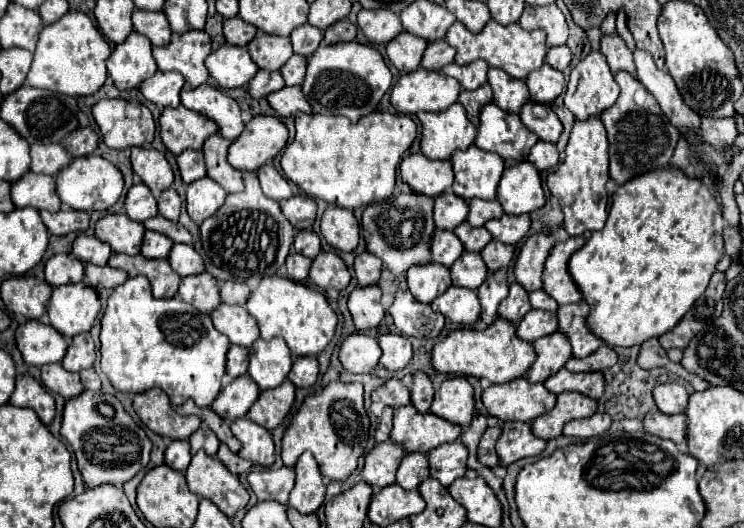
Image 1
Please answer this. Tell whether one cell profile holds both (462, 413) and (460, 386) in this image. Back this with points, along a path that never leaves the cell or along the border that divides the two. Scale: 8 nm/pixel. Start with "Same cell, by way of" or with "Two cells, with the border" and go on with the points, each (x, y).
Same cell, by way of (464, 412)

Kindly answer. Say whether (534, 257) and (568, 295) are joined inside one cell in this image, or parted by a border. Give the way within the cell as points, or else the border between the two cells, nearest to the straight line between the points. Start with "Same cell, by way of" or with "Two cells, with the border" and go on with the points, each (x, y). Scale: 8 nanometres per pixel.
Two cells, with the border (542, 289), (543, 265), (546, 261), (546, 258), (550, 255), (551, 249), (555, 246), (555, 244)

